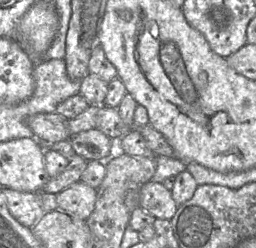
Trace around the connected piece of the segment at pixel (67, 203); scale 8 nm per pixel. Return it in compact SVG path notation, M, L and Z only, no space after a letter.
M79 181L56 194L57 209L86 221L94 209L96 196L97 189Z

